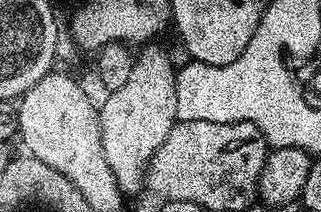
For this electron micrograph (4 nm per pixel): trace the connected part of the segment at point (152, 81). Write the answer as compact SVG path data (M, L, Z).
M155 46L144 47L135 56L129 82L121 90L107 92L107 101L99 108L101 146L105 146L105 159L124 194L144 187L147 163L177 122L176 65L171 65L165 49L151 47Z

